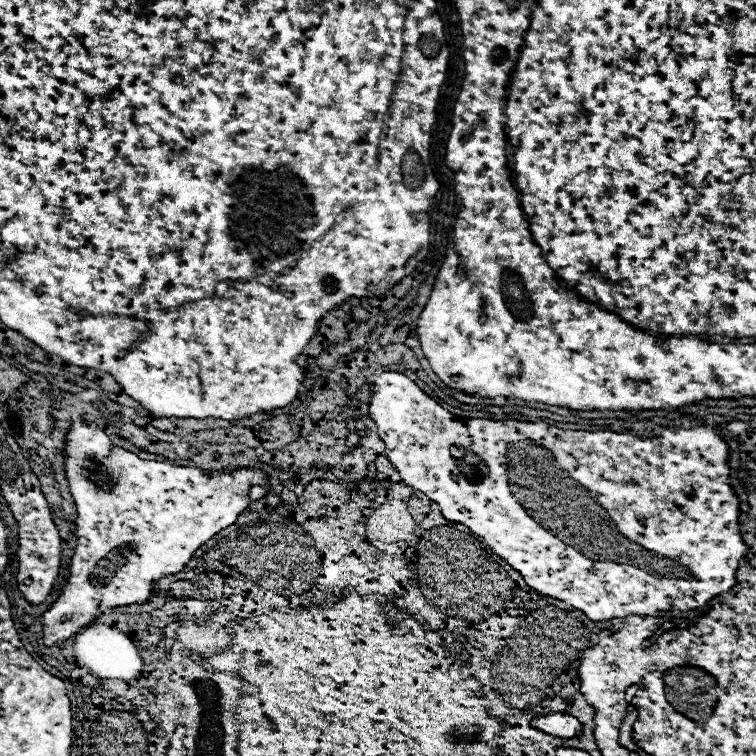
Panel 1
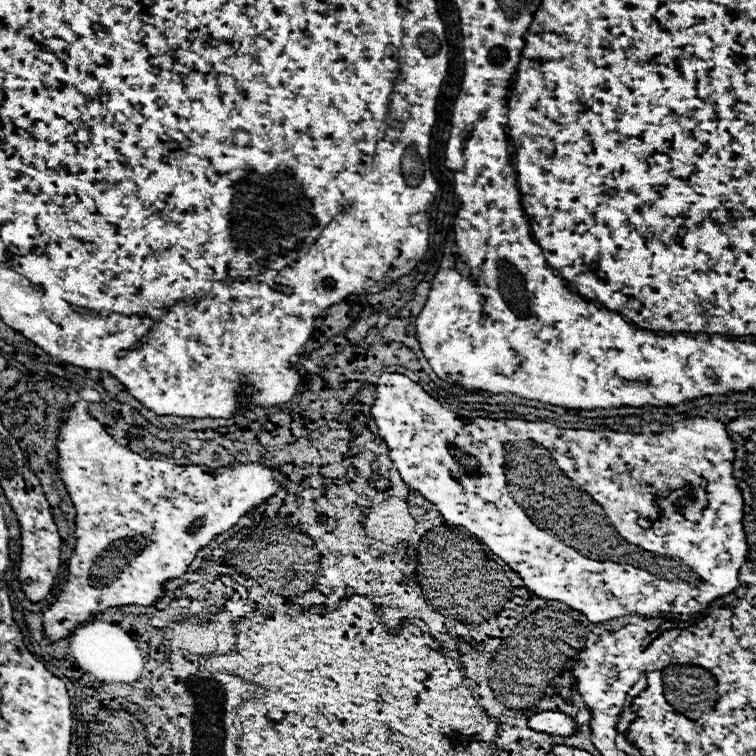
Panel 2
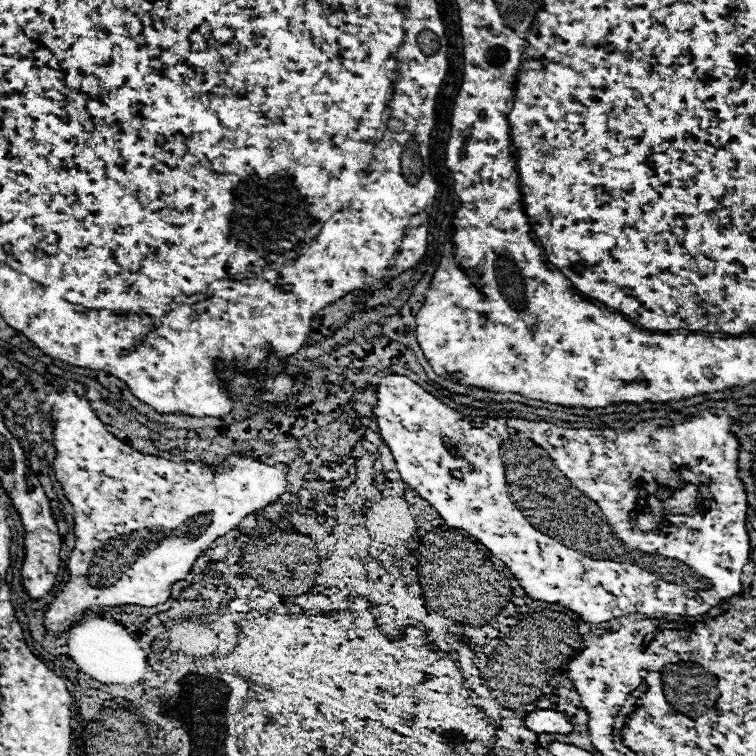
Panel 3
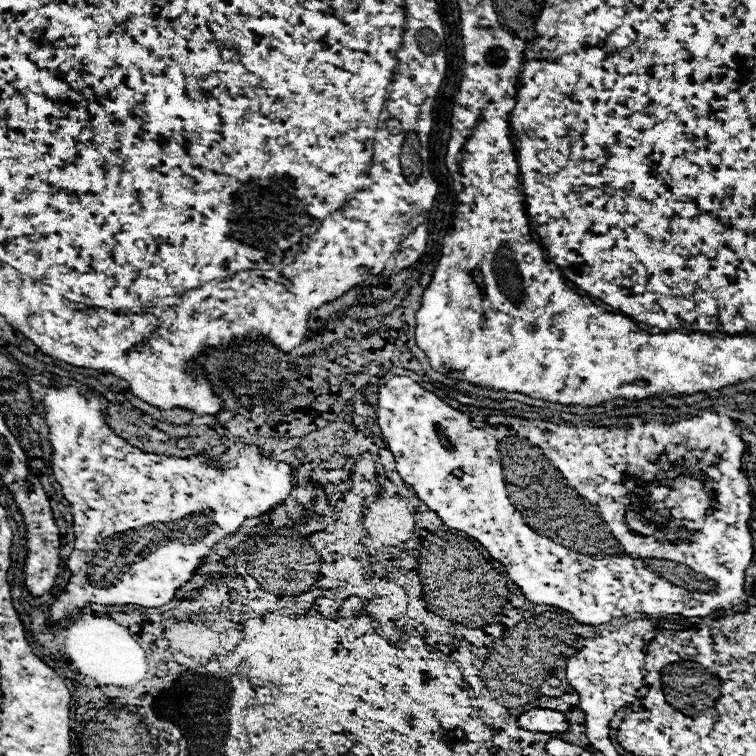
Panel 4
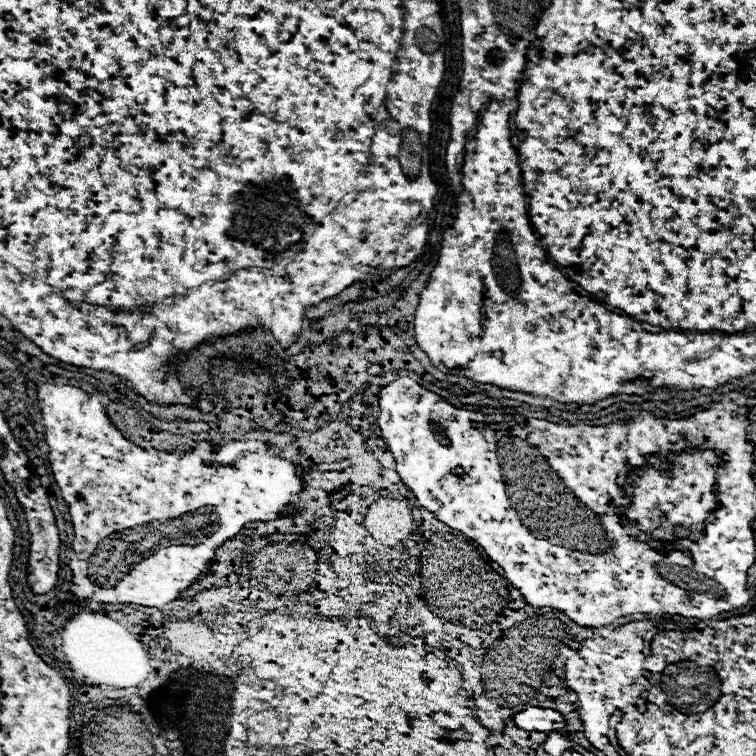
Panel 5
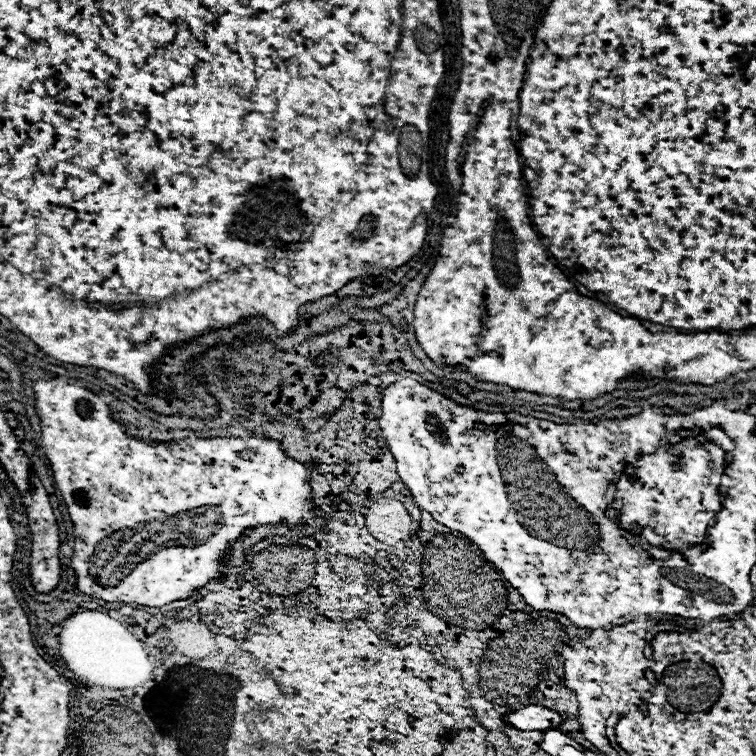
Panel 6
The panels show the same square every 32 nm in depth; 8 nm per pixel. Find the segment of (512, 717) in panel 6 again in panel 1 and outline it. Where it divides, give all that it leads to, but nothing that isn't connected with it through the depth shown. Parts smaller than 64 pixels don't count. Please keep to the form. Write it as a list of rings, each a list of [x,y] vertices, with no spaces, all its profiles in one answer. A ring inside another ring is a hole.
[[[546,714],[532,720],[532,726],[558,738],[580,738],[582,724],[568,714]]]

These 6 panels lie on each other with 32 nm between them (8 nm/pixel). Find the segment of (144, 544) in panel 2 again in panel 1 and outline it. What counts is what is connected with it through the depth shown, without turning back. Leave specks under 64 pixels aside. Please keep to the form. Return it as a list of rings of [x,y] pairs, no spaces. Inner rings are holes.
[[[82,424],[70,430],[66,442],[66,454],[68,454],[66,476],[70,482],[70,494],[74,496],[78,508],[78,520],[76,520],[78,546],[72,556],[68,586],[62,590],[60,598],[52,604],[52,608],[42,614],[42,640],[44,646],[48,648],[68,638],[74,638],[82,628],[88,628],[94,622],[94,618],[98,614],[104,614],[104,610],[108,608],[146,602],[152,596],[150,582],[154,578],[180,572],[204,542],[208,542],[214,534],[218,534],[226,526],[234,524],[238,514],[252,500],[258,500],[268,492],[268,488],[262,486],[266,484],[266,476],[260,470],[240,468],[232,474],[226,472],[220,474],[220,472],[204,472],[190,466],[172,466],[168,462],[140,460],[136,454],[114,446],[110,438],[94,424]],[[86,456],[98,458],[118,478],[118,484],[116,488],[112,488],[112,492],[98,490],[92,484],[94,480],[82,476],[84,464],[88,460]]]

